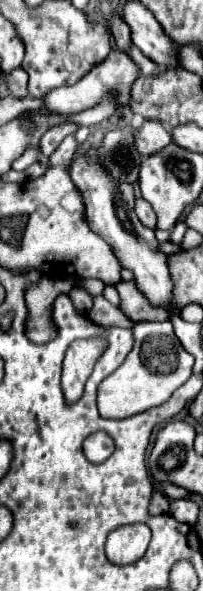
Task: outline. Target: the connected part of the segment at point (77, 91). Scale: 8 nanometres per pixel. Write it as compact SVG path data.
M113 50L109 52L109 56L105 60L101 60L101 64L95 64L87 76L83 76L77 84L71 84L71 86L61 86L61 88L53 88L51 92L47 92L43 96L43 108L41 110L47 110L47 112L57 112L57 114L77 114L81 110L87 110L95 104L101 102L103 94L107 90L115 90L117 98L119 98L119 104L125 106L127 104L127 98L129 98L129 88L131 88L131 82L139 76L139 68L133 64L133 60L125 54L125 52L119 52L119 50Z

